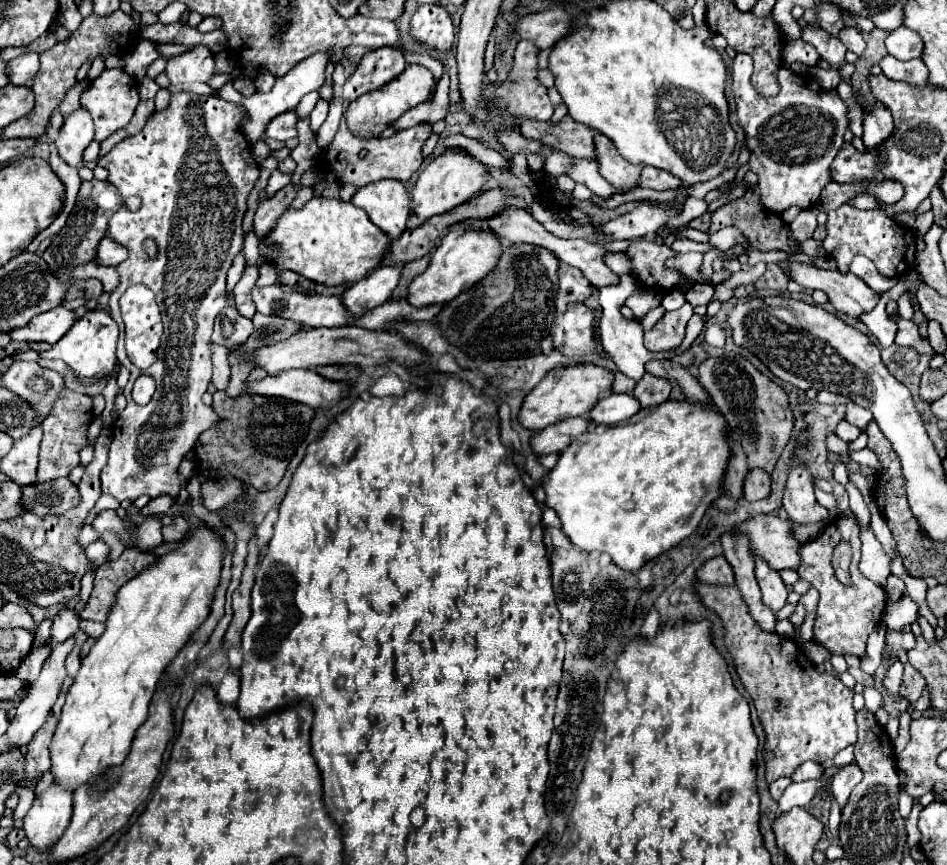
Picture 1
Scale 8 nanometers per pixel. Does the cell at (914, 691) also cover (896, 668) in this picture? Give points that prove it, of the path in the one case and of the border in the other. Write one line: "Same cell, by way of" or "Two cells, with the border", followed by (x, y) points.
Two cells, with the border (900, 696), (900, 688), (903, 681), (905, 666)

